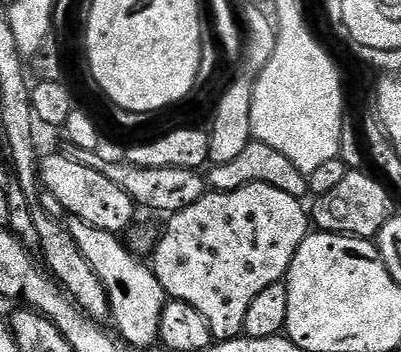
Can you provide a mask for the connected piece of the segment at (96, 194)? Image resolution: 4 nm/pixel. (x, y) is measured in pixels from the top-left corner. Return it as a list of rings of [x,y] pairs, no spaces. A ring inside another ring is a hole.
[[[72,154],[49,155],[46,159],[44,156],[39,163],[39,182],[47,194],[59,201],[66,216],[81,219],[87,225],[95,225],[95,229],[103,229],[112,235],[121,235],[134,226],[133,199],[127,197],[127,193],[123,193],[123,189],[119,189],[115,181],[103,177],[99,169],[79,165],[79,161]]]

